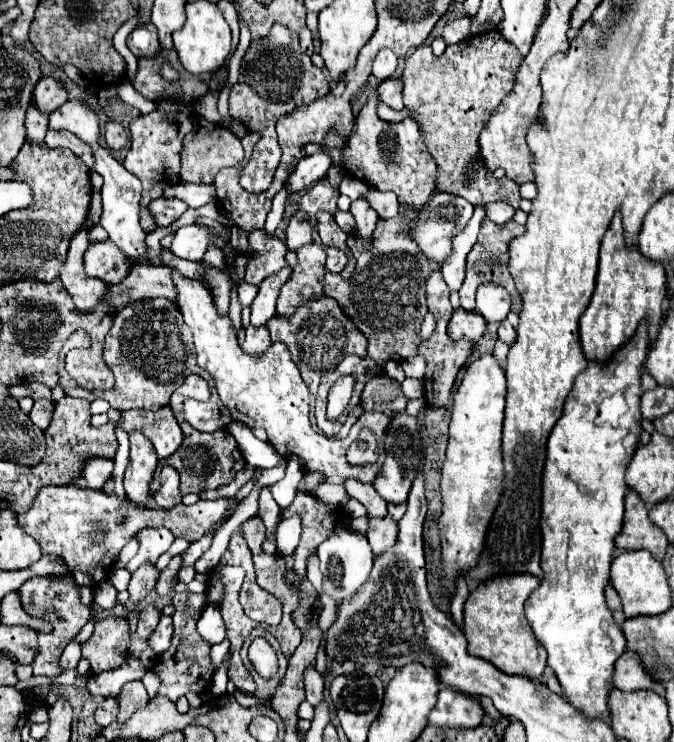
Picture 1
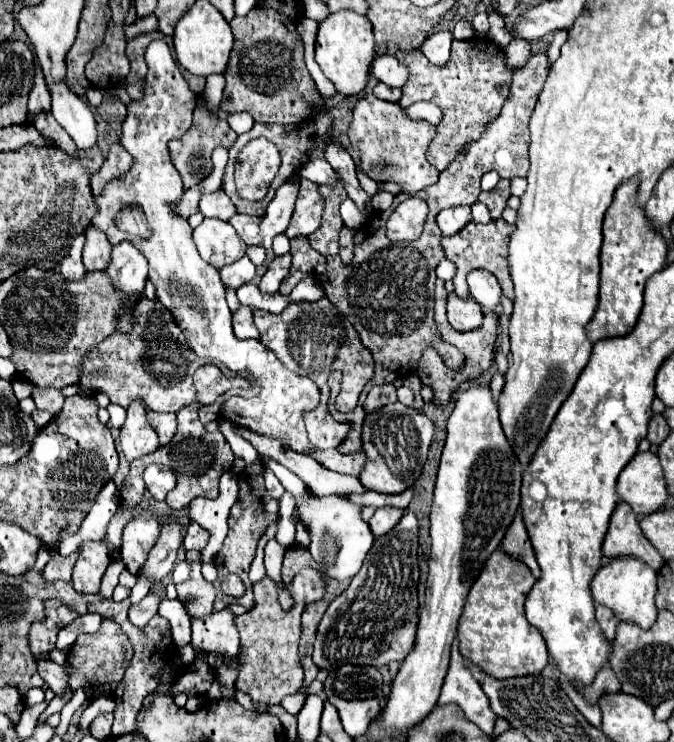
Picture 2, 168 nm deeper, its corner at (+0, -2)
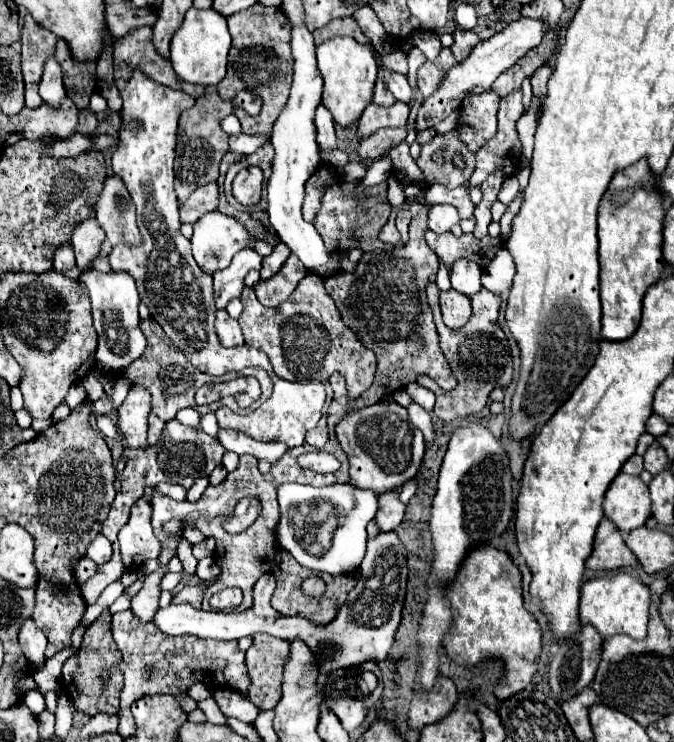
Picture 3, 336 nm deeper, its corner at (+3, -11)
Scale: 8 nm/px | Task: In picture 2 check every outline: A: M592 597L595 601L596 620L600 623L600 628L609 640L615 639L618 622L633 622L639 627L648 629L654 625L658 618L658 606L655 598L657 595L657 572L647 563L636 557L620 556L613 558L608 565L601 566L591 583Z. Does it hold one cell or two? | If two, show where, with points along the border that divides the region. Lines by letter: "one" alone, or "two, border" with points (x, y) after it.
A: two, border (595, 604), (605, 604), (619, 621)

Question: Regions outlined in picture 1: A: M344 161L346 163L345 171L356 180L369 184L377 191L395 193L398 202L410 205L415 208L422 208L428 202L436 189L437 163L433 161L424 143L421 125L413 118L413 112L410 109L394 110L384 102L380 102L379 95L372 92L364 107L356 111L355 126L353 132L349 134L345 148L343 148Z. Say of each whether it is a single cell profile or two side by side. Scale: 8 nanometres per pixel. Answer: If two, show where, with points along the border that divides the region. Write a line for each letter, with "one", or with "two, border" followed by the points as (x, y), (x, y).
A: two, border (379, 101), (376, 111), (384, 120), (399, 121), (408, 116), (412, 117)

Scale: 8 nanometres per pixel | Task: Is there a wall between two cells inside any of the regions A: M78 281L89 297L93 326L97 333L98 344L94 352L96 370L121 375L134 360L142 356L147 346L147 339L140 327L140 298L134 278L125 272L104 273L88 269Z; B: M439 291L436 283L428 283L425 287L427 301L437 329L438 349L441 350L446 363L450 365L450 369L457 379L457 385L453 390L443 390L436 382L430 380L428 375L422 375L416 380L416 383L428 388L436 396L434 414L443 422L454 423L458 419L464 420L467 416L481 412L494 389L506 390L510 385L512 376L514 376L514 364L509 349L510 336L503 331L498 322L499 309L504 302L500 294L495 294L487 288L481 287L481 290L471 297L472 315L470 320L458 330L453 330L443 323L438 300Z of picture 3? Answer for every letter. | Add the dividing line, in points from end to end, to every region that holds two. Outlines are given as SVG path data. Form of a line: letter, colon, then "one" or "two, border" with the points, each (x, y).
A: one
B: one

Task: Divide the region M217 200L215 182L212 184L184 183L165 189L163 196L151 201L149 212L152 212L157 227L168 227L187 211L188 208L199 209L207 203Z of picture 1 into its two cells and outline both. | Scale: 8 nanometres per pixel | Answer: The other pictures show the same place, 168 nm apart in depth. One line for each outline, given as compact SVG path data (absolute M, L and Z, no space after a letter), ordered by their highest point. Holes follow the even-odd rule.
M215 182L212 184L184 183L165 189L163 197L176 197L185 201L189 208L199 209L217 200Z
M163 197L151 201L149 212L152 212L157 227L168 227L188 209L185 201L176 197Z

